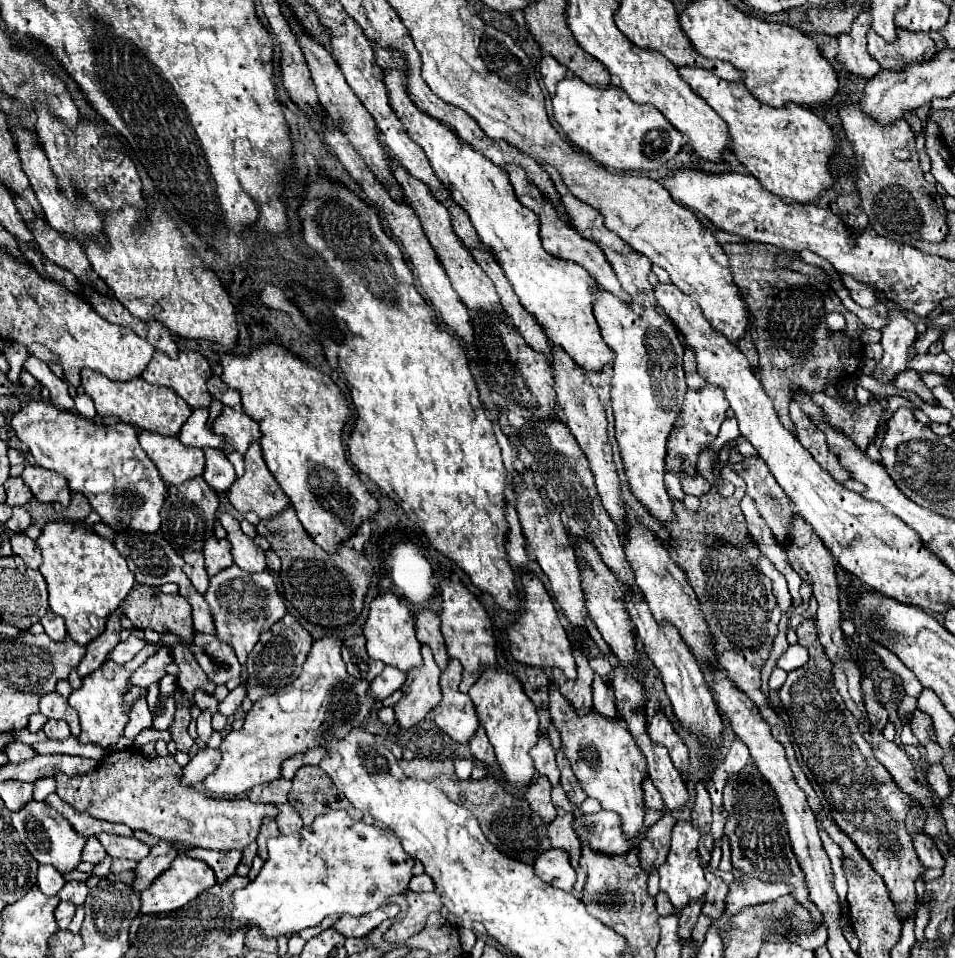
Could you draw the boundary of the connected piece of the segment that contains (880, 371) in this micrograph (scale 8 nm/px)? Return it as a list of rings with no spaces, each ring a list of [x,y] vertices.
[[[889,309],[887,311],[887,325],[881,329],[881,345],[885,349],[881,361],[875,367],[873,377],[883,381],[883,379],[893,379],[897,373],[901,373],[907,367],[907,353],[909,347],[915,341],[915,325],[905,317],[903,311],[899,309]]]

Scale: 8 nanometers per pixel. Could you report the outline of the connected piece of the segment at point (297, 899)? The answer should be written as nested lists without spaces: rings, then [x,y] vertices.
[[[331,811],[327,815],[319,815],[315,817],[311,829],[309,827],[303,827],[299,829],[297,833],[291,833],[291,835],[277,835],[277,837],[271,837],[267,841],[267,849],[269,849],[269,859],[265,861],[261,873],[243,889],[235,891],[233,893],[233,903],[235,903],[235,909],[233,909],[233,919],[239,921],[239,923],[233,923],[231,929],[235,929],[237,925],[243,925],[243,923],[249,923],[249,925],[259,925],[263,929],[263,933],[267,937],[279,937],[279,935],[291,935],[291,933],[297,933],[297,931],[303,931],[307,927],[315,927],[319,925],[327,915],[331,913],[351,913],[351,915],[365,915],[369,911],[375,911],[375,909],[381,909],[387,905],[389,897],[397,895],[397,893],[403,893],[407,891],[407,883],[409,879],[413,877],[413,865],[415,865],[415,859],[409,857],[401,845],[401,839],[393,833],[393,831],[385,831],[381,827],[375,827],[375,825],[367,825],[363,819],[355,821],[351,819],[351,815],[347,811]]]

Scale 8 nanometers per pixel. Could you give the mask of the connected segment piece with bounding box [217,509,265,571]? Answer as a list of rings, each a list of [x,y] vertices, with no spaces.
[[[217,509],[217,519],[221,521],[221,525],[227,531],[227,539],[231,543],[231,553],[233,553],[233,561],[247,571],[263,571],[265,569],[265,553],[263,549],[251,539],[247,537],[241,527],[239,521],[227,513]]]

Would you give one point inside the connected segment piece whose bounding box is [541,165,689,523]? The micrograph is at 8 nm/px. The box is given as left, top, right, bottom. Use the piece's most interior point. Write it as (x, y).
(648, 388)

